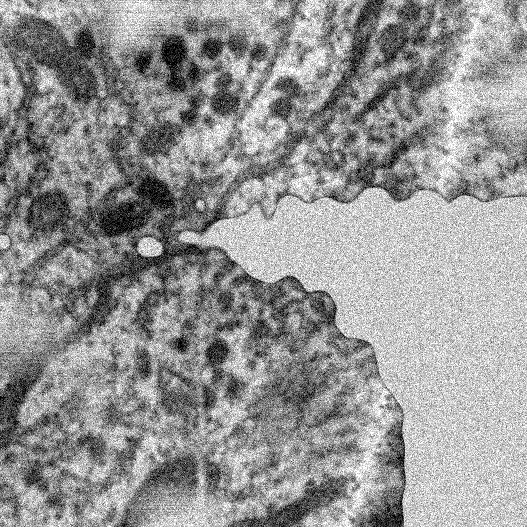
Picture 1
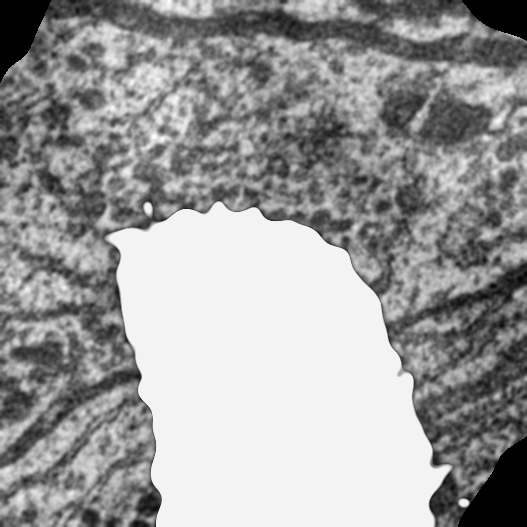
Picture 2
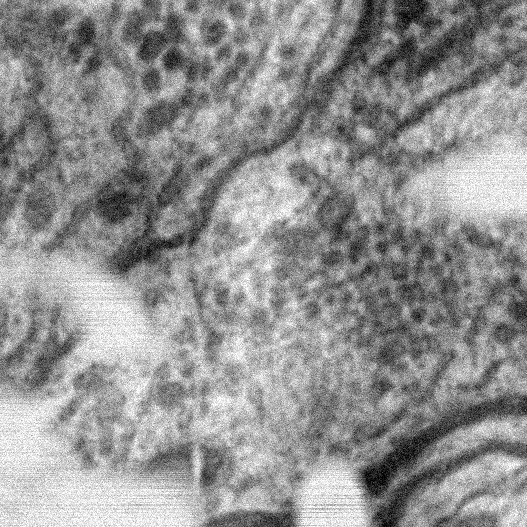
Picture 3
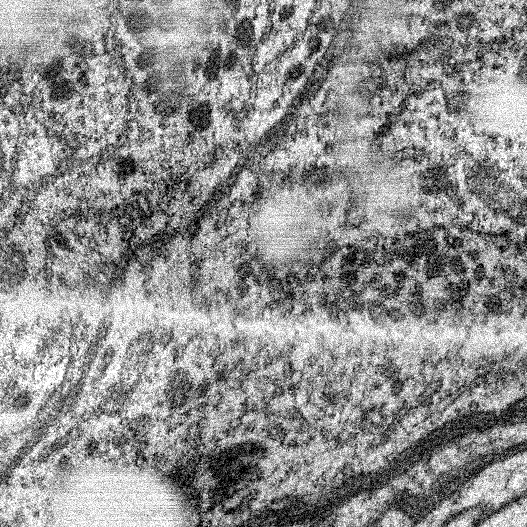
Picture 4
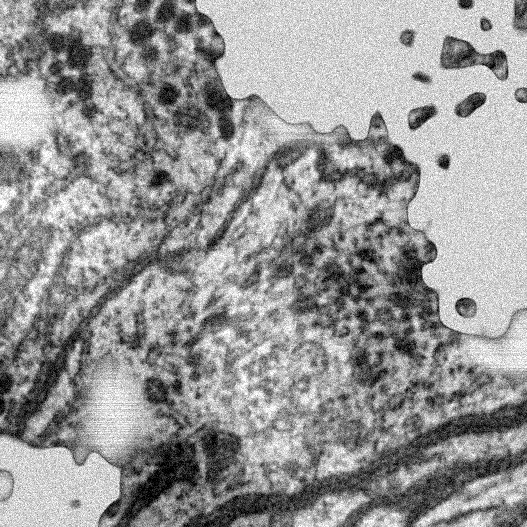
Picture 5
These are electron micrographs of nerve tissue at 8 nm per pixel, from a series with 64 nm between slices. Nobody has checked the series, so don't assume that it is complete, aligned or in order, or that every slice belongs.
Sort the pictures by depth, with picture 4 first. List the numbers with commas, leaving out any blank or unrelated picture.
4, 5, 2, 3, 1

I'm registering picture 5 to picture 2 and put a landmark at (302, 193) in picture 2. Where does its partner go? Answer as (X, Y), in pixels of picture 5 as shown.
(249, 349)

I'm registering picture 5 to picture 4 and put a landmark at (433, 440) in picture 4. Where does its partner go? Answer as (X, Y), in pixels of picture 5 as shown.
(417, 450)

